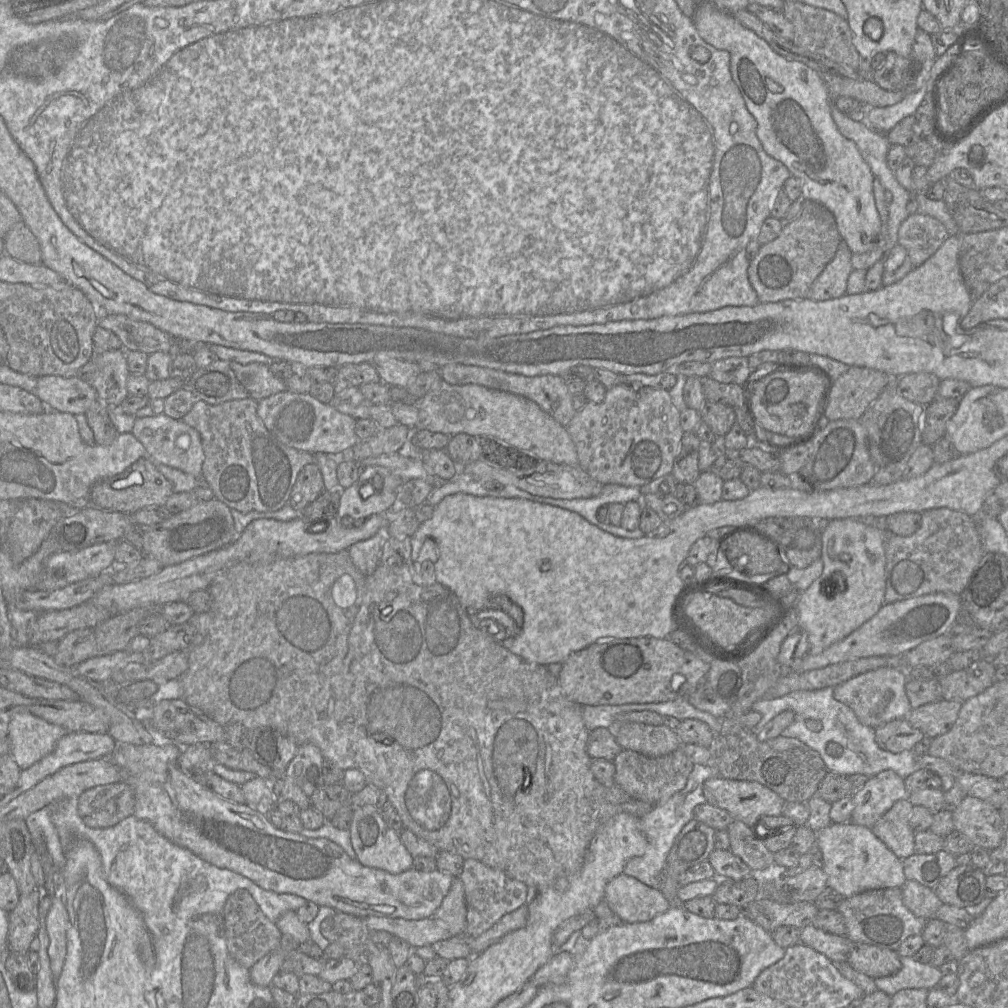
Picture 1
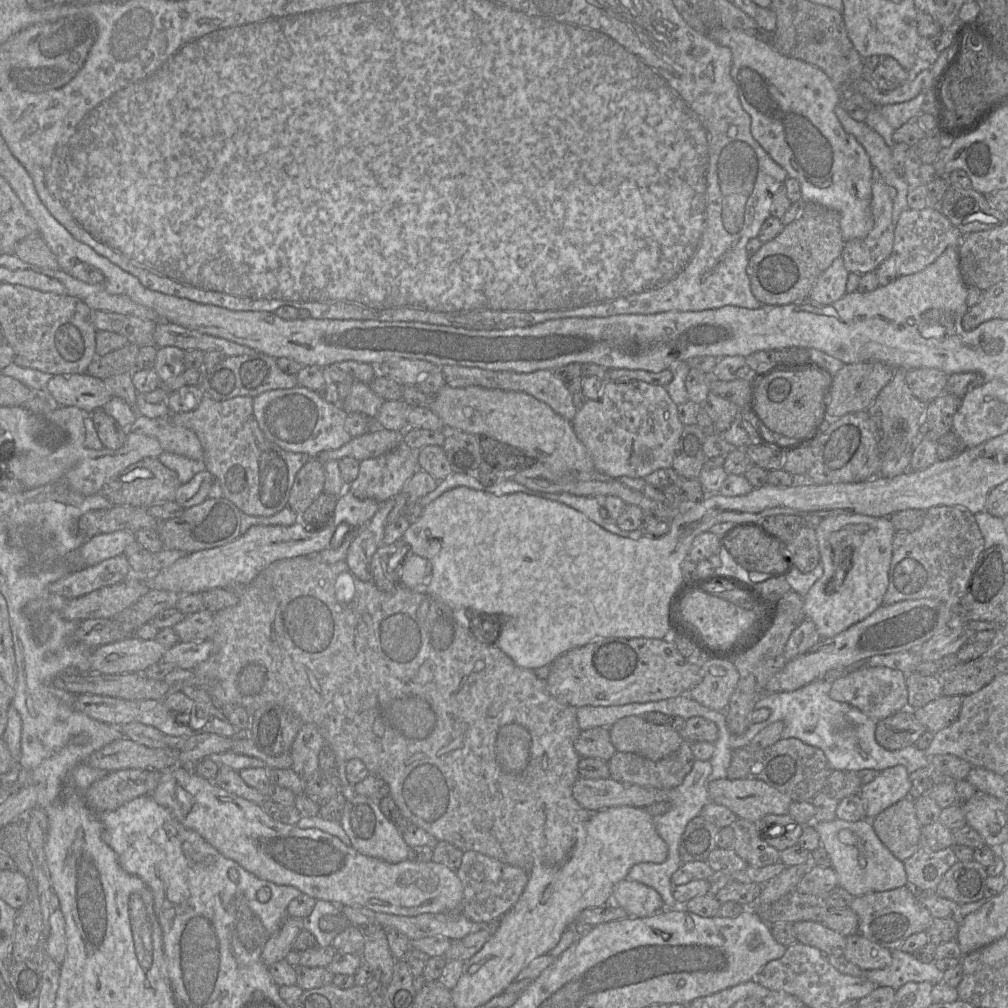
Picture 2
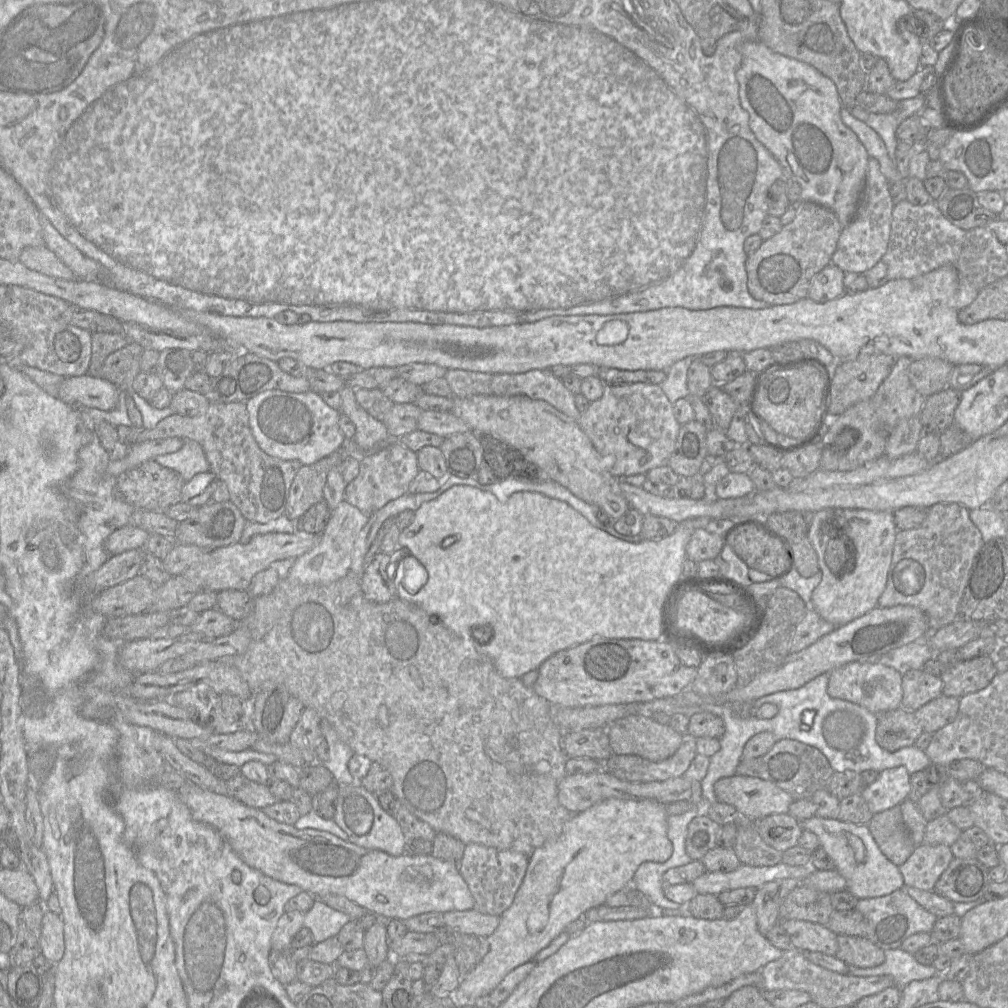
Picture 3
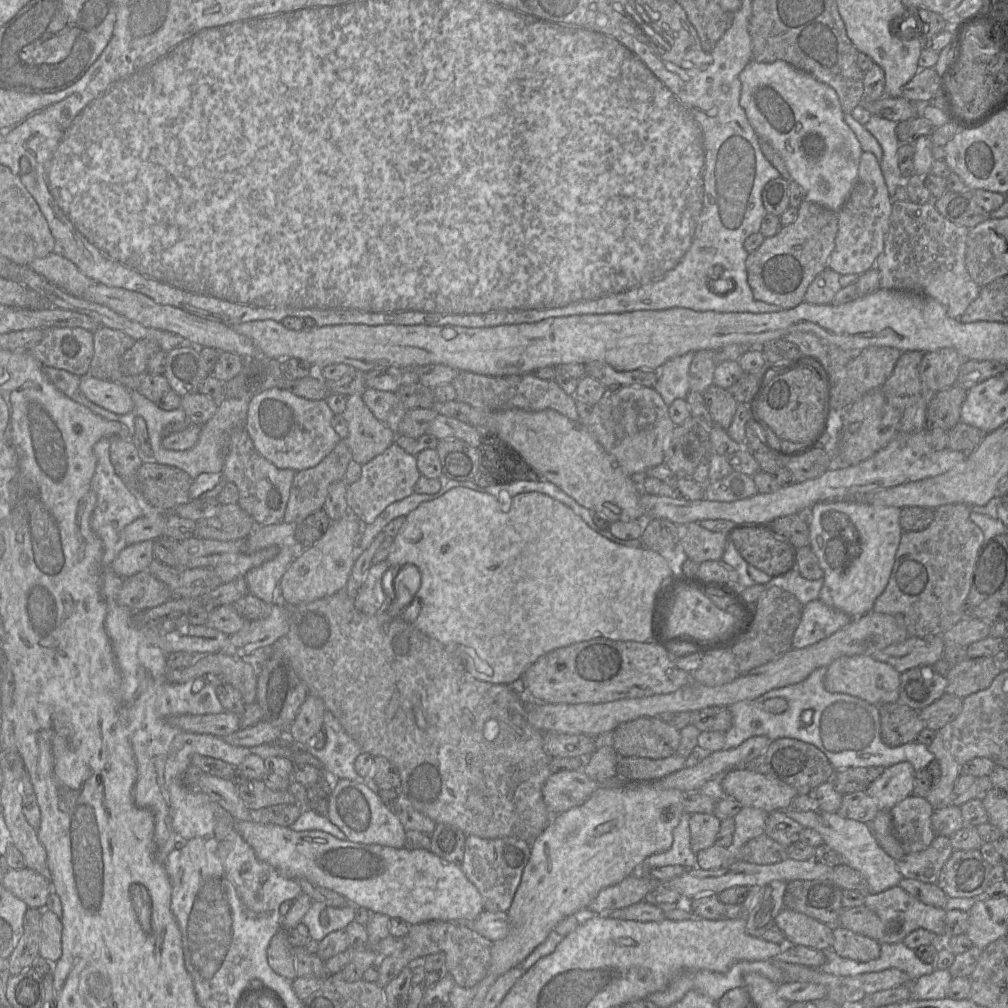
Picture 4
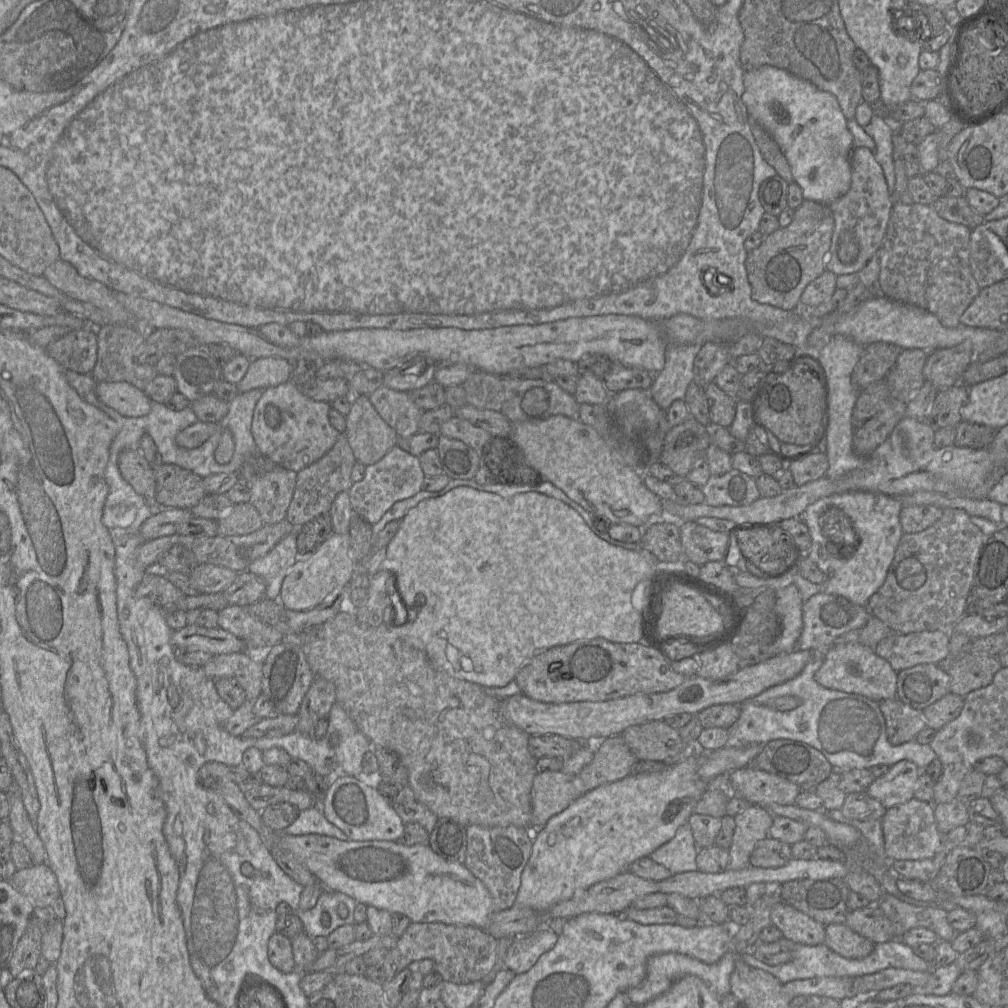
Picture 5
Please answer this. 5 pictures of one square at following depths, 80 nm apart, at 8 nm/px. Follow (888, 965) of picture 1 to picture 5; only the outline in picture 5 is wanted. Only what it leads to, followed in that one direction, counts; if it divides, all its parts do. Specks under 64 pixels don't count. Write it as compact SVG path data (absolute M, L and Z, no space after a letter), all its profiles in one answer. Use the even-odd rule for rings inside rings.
M833 923L825 927L824 944L845 958L864 958L870 955L875 944L856 933L846 923Z

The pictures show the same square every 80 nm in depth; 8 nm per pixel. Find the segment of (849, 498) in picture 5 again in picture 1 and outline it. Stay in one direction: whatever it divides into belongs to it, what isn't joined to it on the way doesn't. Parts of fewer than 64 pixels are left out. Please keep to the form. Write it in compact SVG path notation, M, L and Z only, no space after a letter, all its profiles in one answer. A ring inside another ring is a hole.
M843 518L830 520L822 531L822 574L801 592L795 608L798 627L808 635L809 655L817 655L832 644L842 640L872 618L884 604L886 530L880 525L866 524L861 519Z

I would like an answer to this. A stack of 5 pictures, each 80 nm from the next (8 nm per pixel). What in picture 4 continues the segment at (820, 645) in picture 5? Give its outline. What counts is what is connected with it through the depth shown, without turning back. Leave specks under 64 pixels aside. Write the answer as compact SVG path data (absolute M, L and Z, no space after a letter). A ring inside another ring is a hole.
M819 599L802 608L802 616L794 632L792 648L802 649L817 643L848 625L853 618L843 611L825 605Z

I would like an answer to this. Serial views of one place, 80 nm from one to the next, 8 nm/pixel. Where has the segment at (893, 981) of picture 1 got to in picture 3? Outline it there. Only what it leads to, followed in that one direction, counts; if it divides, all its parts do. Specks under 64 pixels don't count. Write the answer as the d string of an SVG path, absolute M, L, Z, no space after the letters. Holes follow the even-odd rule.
M901 947L885 949L885 961L875 967L860 968L848 965L848 974L853 976L881 976L892 977L894 986L900 990L911 981L924 980L937 975L939 972L934 965L919 963L914 954Z

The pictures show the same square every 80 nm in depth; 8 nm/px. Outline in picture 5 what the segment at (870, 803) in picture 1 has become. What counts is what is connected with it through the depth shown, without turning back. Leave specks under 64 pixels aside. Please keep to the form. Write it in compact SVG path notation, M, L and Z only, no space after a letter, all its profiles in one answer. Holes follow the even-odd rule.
M901 760L876 778L867 788L867 794L879 801L886 809L903 804L914 798L920 770L915 763Z

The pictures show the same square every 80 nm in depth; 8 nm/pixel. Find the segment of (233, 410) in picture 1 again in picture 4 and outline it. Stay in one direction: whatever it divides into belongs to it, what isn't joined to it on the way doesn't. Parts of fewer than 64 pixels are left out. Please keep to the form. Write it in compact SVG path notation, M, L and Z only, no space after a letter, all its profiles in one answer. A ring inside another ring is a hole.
M246 422L233 425L227 435L227 454L222 473L228 482L234 483L239 491L237 504L245 510L257 525L281 522L290 496L296 471L280 469L264 458L256 449L246 428Z

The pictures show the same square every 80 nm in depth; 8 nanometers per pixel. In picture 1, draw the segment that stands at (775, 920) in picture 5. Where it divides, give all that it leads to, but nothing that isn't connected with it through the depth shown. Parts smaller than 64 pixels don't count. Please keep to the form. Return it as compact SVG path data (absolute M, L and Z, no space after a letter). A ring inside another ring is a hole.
M808 925L801 929L800 942L824 954L832 962L845 962L852 941L847 936L831 934Z

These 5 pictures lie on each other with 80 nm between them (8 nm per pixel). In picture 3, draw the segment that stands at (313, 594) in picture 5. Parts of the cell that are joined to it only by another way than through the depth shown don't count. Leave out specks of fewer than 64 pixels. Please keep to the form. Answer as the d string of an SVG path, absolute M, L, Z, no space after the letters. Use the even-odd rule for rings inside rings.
M344 499L332 510L330 520L317 545L291 562L286 577L292 583L302 585L328 585L345 577L350 572L354 542L369 517Z

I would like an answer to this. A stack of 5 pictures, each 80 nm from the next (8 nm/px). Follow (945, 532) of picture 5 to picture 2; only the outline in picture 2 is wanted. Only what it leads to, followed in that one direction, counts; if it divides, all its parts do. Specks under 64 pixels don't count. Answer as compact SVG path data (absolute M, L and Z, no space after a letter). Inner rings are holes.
M956 506L929 508L922 525L914 531L895 532L888 586L882 605L923 598L943 602L952 611L966 592L984 540L974 515Z

